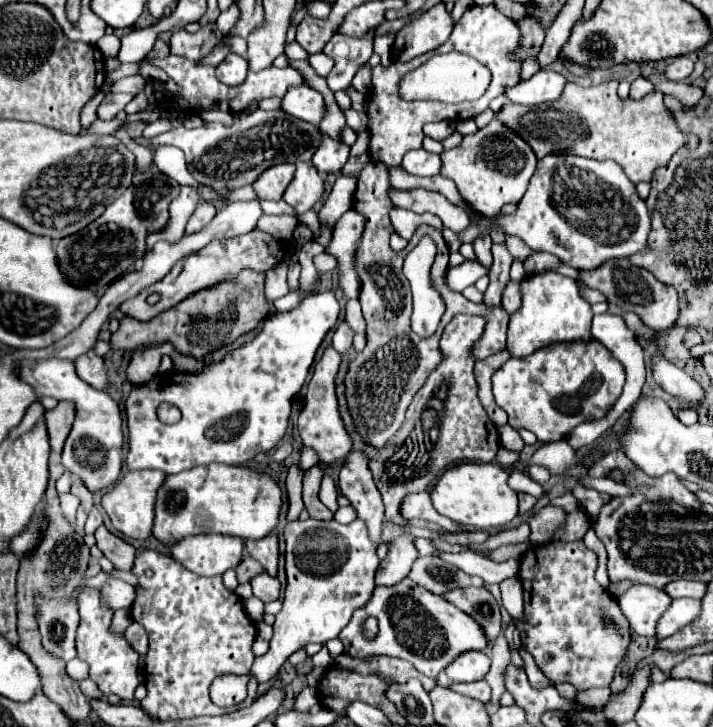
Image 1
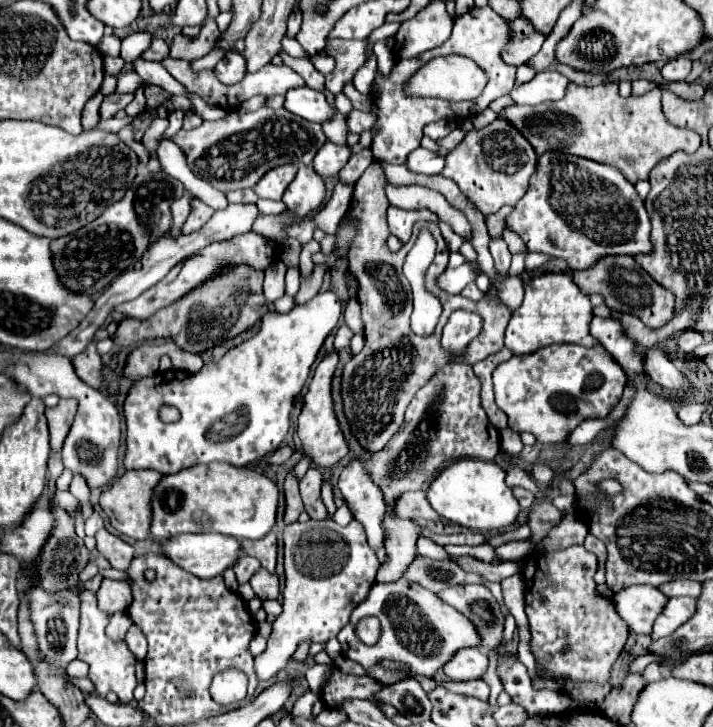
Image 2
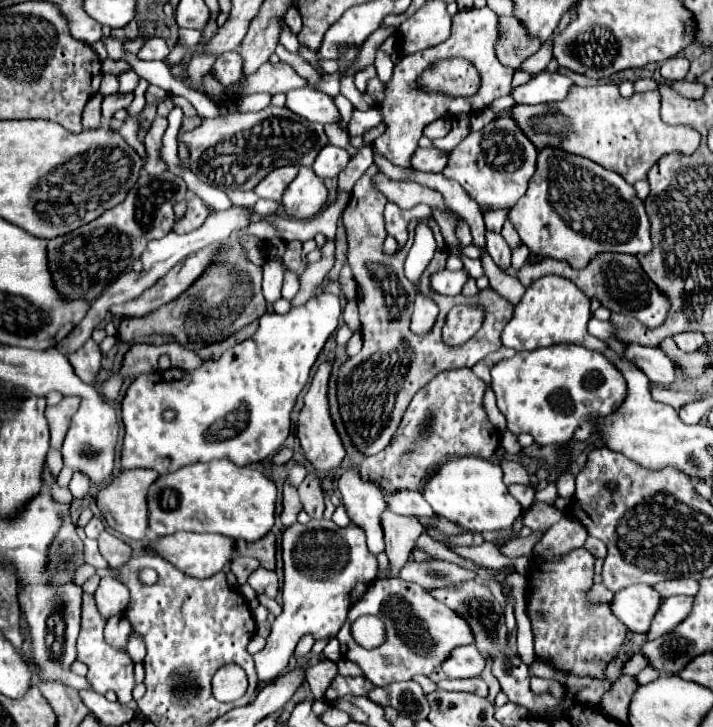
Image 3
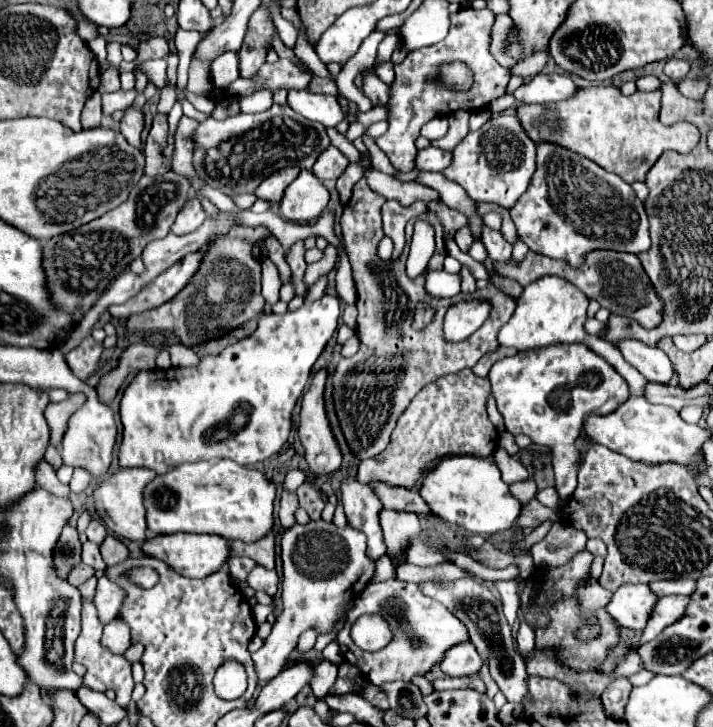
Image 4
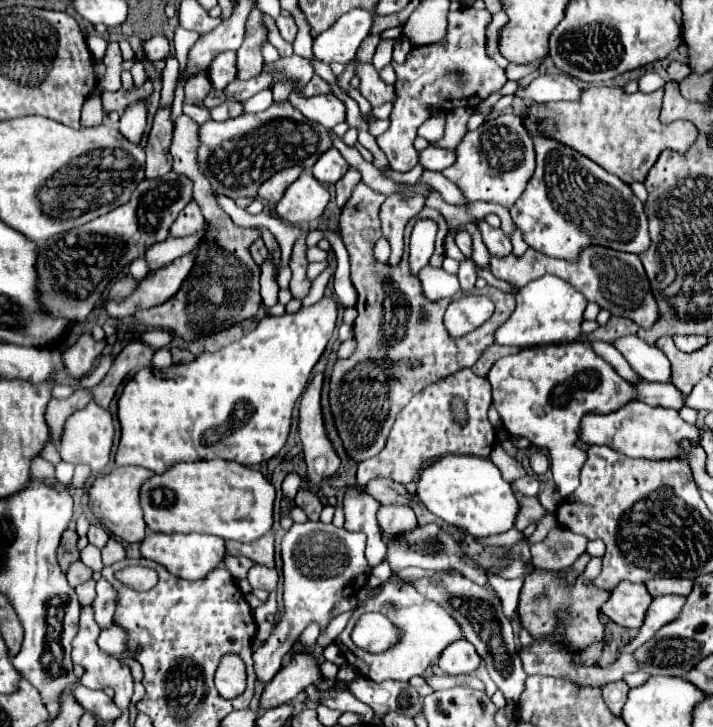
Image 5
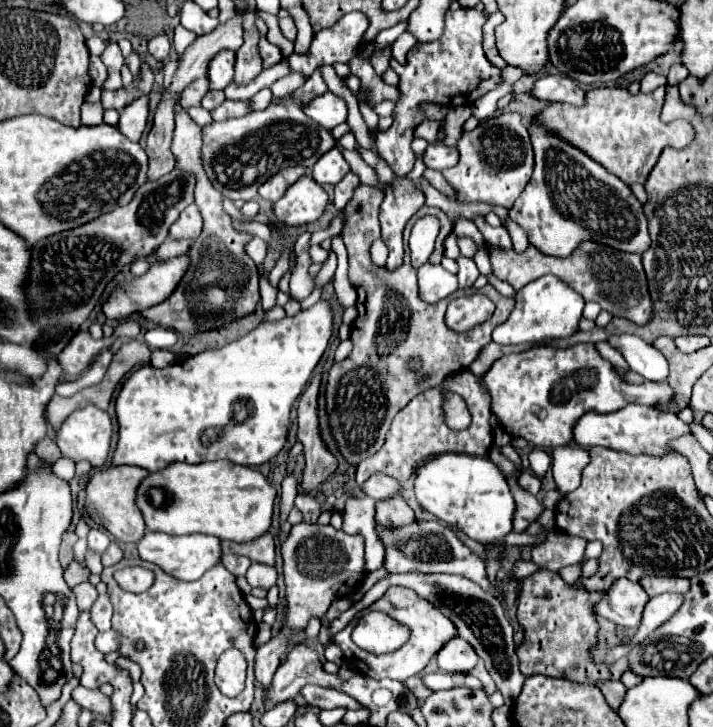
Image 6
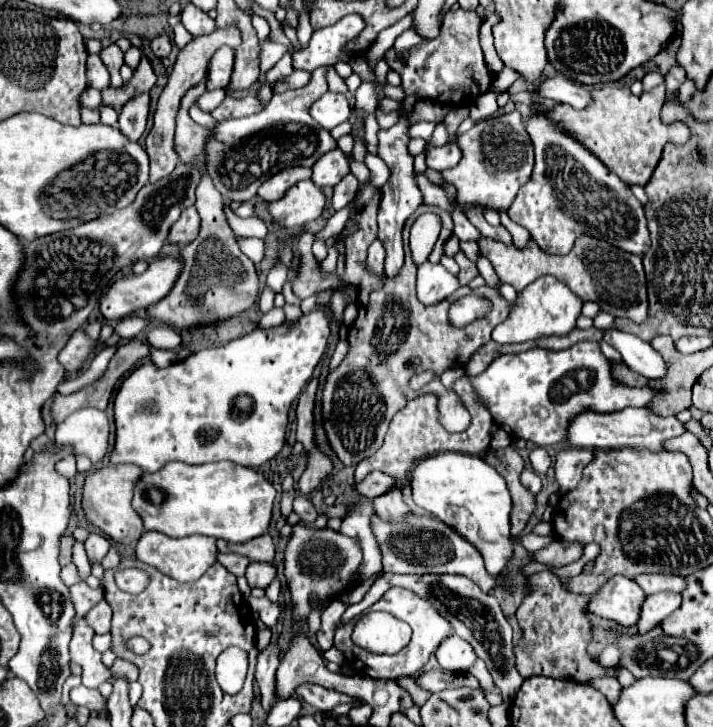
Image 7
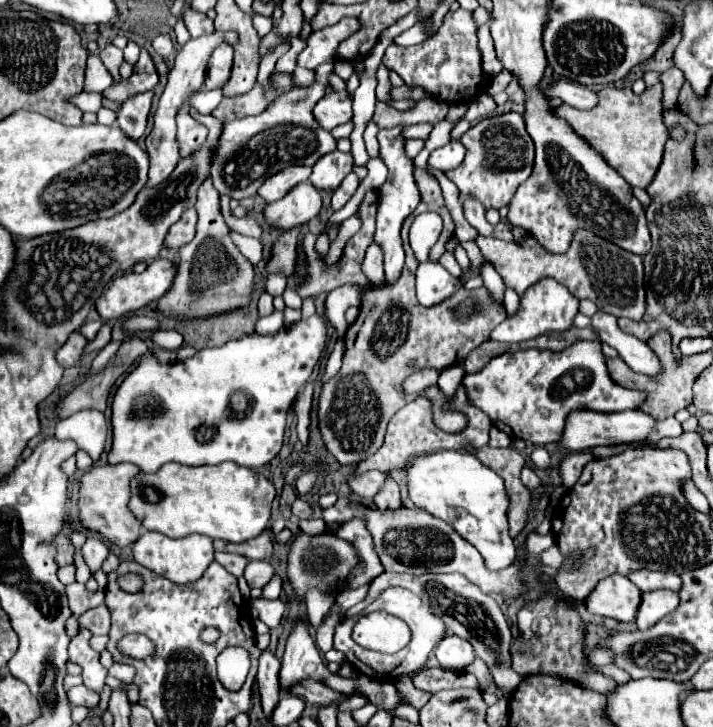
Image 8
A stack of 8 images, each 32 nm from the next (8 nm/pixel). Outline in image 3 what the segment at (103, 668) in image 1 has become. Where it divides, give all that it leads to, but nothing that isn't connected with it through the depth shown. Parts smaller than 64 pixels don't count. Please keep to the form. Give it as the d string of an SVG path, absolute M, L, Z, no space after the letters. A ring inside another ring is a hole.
M82 594L82 628L80 628L80 636L78 636L78 660L88 664L86 678L94 691L104 695L112 690L118 696L120 704L128 704L132 700L132 690L136 686L134 662L124 648L114 648L104 640L104 626L106 626L106 620L98 612L94 596Z

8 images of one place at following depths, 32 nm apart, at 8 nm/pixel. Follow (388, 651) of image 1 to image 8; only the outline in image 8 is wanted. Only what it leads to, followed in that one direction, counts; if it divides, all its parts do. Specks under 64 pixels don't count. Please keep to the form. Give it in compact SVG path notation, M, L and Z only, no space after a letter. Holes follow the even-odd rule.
M388 588L380 594L380 598L376 602L372 602L364 612L374 612L374 610L384 610L400 620L404 620L410 630L412 630L412 640L406 648L402 648L396 654L380 654L380 652L354 652L354 640L352 640L352 626L354 626L354 618L346 620L342 624L336 626L336 634L334 634L334 648L344 652L348 658L348 662L352 664L352 668L356 668L360 674L366 674L370 678L386 678L386 680L394 680L402 674L414 674L418 670L422 670L422 666L426 664L430 652L438 646L438 642L448 634L448 628L444 624L444 620L440 620L432 608L422 602L416 594L404 590L404 588Z

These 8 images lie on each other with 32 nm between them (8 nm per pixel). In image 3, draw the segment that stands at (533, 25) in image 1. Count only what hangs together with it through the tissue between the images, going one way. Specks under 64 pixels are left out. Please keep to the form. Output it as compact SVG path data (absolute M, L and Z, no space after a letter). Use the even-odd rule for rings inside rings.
M502 16L500 26L502 26L500 28L500 44L496 48L496 56L504 66L518 68L528 56L532 56L540 50L538 38L532 38L532 40L526 38L526 28L520 24L520 20ZM510 26L516 28L516 36L514 36L514 32L508 32Z

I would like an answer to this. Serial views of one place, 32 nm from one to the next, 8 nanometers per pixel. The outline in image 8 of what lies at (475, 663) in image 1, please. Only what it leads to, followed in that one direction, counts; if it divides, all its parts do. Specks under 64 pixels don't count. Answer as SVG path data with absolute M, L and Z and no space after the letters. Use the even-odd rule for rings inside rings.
M446 636L434 654L444 670L464 670L476 658L474 648L458 636Z

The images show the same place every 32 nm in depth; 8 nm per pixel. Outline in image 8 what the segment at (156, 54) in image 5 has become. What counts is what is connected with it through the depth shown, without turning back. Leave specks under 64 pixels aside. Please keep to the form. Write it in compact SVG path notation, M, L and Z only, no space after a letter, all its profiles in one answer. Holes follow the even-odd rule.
M162 34L162 36L156 36L156 38L152 40L152 48L154 48L156 54L160 54L162 58L168 58L168 56L172 54L172 50L174 50L174 42L172 42L172 38L170 38L168 34Z

